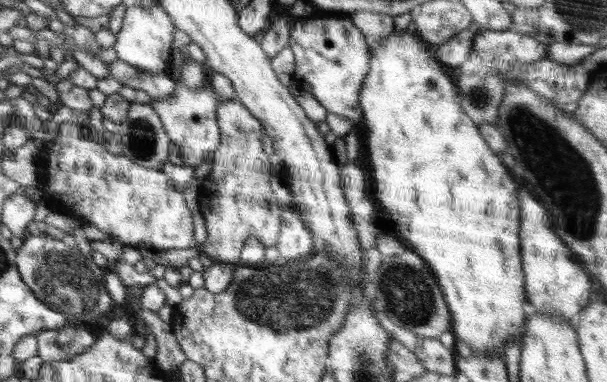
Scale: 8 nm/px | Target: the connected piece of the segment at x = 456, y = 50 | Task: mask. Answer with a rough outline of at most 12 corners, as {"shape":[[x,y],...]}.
{"shape":[[478,25],[435,47],[436,61],[459,67],[471,53]]}

